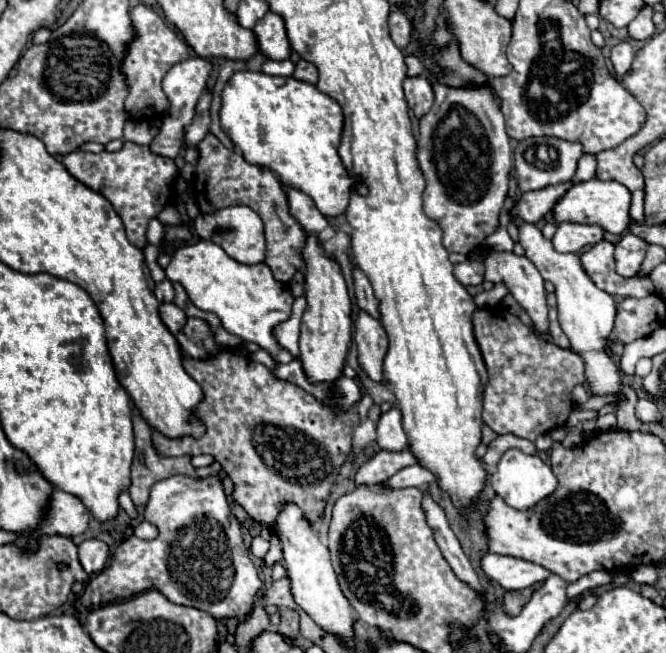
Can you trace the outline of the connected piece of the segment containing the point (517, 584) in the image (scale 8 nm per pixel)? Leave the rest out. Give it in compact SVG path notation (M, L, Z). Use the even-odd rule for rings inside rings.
M486 554L482 558L482 570L506 590L524 590L550 576L550 572L538 564L500 554Z

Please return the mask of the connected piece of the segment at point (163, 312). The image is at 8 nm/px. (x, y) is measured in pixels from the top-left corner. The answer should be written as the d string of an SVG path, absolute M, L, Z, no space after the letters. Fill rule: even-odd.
M160 304L160 318L172 334L178 334L186 324L186 314L176 304Z

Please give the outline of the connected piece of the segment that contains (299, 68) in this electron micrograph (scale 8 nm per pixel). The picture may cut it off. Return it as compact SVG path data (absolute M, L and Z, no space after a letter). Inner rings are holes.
M300 60L300 62L296 64L296 70L294 70L292 76L294 76L296 80L316 84L316 80L318 80L318 70L316 70L314 64L310 64L310 62L306 62L306 60Z

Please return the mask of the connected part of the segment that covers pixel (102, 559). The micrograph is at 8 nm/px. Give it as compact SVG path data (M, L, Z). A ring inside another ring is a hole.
M84 540L78 546L80 564L88 574L98 574L108 560L108 546L100 540Z

